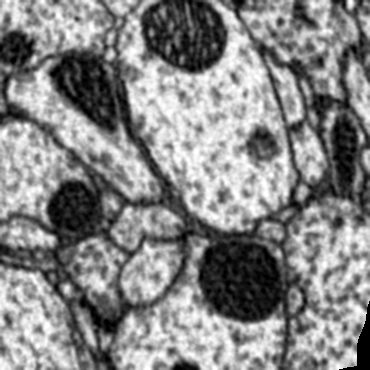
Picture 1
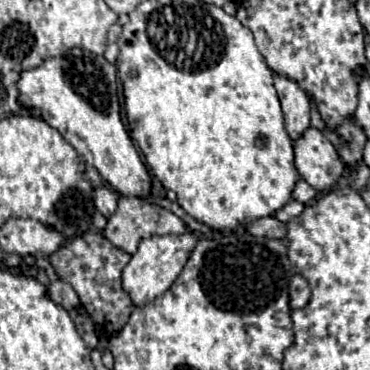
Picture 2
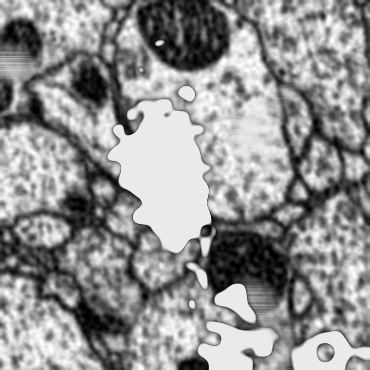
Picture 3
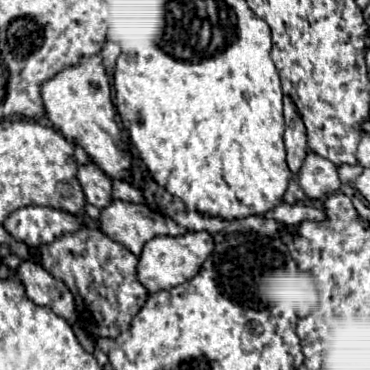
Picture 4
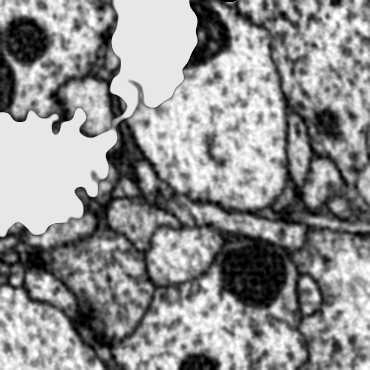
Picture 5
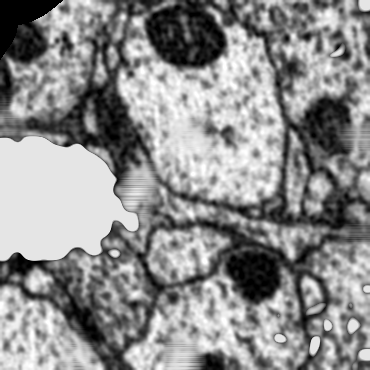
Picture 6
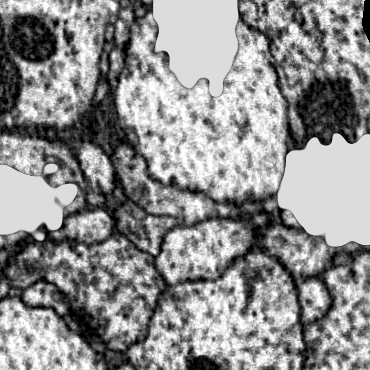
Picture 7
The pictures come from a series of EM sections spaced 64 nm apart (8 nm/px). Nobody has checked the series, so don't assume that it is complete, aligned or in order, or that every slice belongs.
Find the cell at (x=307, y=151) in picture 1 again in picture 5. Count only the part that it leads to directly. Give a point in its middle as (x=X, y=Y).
(x=324, y=179)

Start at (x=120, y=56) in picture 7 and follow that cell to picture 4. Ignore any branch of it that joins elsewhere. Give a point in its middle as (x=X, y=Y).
(x=111, y=51)

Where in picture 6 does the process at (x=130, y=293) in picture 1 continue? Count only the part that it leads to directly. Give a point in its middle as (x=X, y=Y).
(x=176, y=255)

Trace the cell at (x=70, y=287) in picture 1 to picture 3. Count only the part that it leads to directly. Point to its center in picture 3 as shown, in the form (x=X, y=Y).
(x=55, y=283)

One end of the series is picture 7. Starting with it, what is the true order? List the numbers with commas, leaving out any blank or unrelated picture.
7, 6, 5, 4, 3, 2, 1

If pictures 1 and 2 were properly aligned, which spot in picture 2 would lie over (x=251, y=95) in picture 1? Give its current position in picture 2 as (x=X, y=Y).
(x=250, y=96)

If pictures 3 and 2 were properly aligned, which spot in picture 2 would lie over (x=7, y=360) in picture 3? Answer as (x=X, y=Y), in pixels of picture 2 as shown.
(x=6, y=367)

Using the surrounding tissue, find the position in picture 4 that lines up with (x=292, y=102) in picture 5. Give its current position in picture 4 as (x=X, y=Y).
(x=290, y=107)

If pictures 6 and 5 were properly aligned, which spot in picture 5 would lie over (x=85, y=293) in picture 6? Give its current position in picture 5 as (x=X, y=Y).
(x=87, y=295)

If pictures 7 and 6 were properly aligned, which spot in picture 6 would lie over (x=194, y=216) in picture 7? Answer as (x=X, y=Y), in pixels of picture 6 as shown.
(x=184, y=215)

